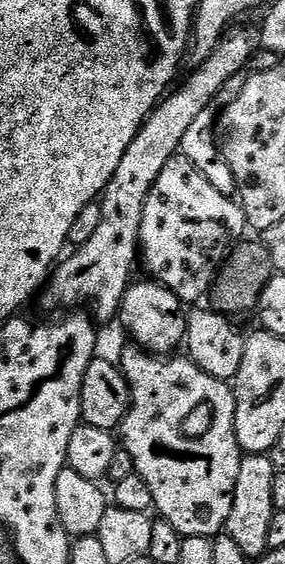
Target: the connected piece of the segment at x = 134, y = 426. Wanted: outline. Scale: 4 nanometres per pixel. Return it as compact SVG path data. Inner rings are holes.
M129 348L123 351L120 360L122 374L130 388L130 410L120 426L120 441L124 451L134 461L134 472L144 479L144 483L148 483L154 509L161 520L168 522L182 537L213 539L225 530L228 515L232 515L236 475L240 475L240 463L244 456L238 447L234 430L234 390L227 382L200 371L189 356L174 355L169 359L159 359L145 349ZM197 409L202 416L202 433L190 433L186 437L186 420Z

